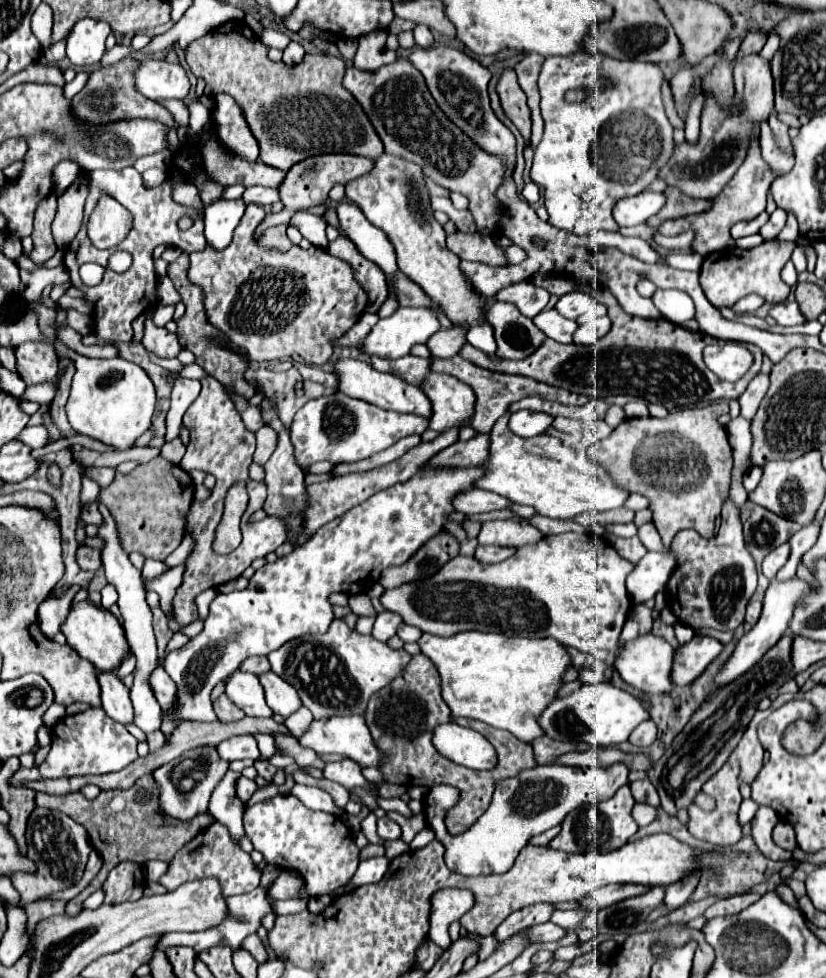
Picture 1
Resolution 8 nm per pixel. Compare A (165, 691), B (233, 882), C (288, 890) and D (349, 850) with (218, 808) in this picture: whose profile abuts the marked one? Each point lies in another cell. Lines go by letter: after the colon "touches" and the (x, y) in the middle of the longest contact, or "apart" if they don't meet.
A: apart
B: touches (229, 832)
C: apart
D: touches (243, 822)

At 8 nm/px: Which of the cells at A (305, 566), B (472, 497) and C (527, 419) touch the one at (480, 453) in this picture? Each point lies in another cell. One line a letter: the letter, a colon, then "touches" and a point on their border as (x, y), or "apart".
A: touches (454, 468)
B: apart
C: apart

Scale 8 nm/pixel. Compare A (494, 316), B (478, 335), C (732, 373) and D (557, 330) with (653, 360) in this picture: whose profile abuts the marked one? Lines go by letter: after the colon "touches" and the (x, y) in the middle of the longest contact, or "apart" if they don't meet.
A: touches (521, 358)
B: touches (480, 350)
C: touches (719, 376)
D: touches (558, 341)

